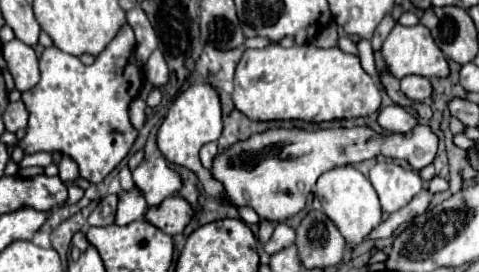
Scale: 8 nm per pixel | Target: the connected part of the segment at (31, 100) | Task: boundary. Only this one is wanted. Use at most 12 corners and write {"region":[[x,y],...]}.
{"region":[[134,31],[92,65],[44,49],[24,153],[62,153],[100,183],[138,135]]}

